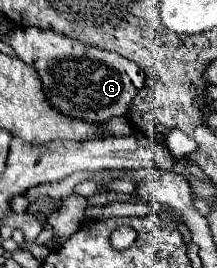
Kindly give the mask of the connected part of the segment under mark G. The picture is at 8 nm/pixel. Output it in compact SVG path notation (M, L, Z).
M17 27L17 29L19 29L17 57L21 61L25 61L27 65L31 65L39 73L39 79L43 81L43 93L47 93L47 101L51 101L51 105L55 105L55 109L59 109L59 113L63 113L67 117L105 123L115 115L125 115L131 99L145 85L145 77L139 71L139 67L135 63L131 63L129 59L119 57L117 53L89 47L89 45L85 45L73 37L61 35L53 29L41 29L41 27Z

